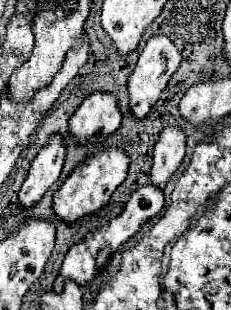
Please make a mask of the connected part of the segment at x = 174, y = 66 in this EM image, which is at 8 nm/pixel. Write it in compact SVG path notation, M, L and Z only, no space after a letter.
M153 35L147 41L147 45L139 53L139 61L137 61L133 73L129 75L129 81L127 81L129 109L131 109L133 119L141 121L141 119L147 117L147 113L153 109L153 105L161 97L161 91L167 87L167 81L179 69L179 63L181 63L181 55L179 55L179 51L175 49L175 45L165 35Z

